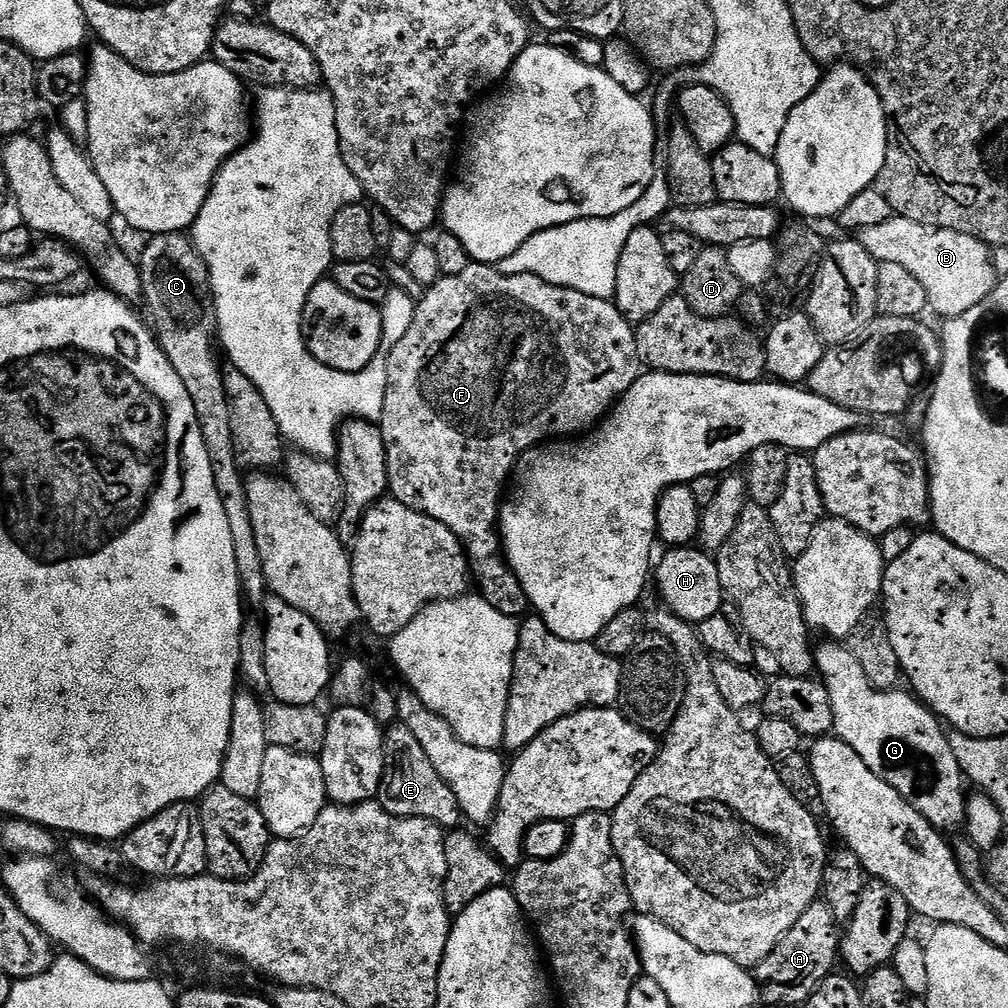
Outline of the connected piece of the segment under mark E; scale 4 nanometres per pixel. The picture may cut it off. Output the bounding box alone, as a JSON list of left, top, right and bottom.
[378,724,462,830]

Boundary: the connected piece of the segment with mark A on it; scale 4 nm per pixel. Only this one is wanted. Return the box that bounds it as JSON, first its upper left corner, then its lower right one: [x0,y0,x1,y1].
[754,902,842,1005]

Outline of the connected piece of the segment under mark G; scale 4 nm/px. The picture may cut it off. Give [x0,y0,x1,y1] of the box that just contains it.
[814,643,966,828]

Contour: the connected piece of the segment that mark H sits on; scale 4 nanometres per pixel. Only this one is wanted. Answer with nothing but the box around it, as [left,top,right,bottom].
[654,546,726,626]

